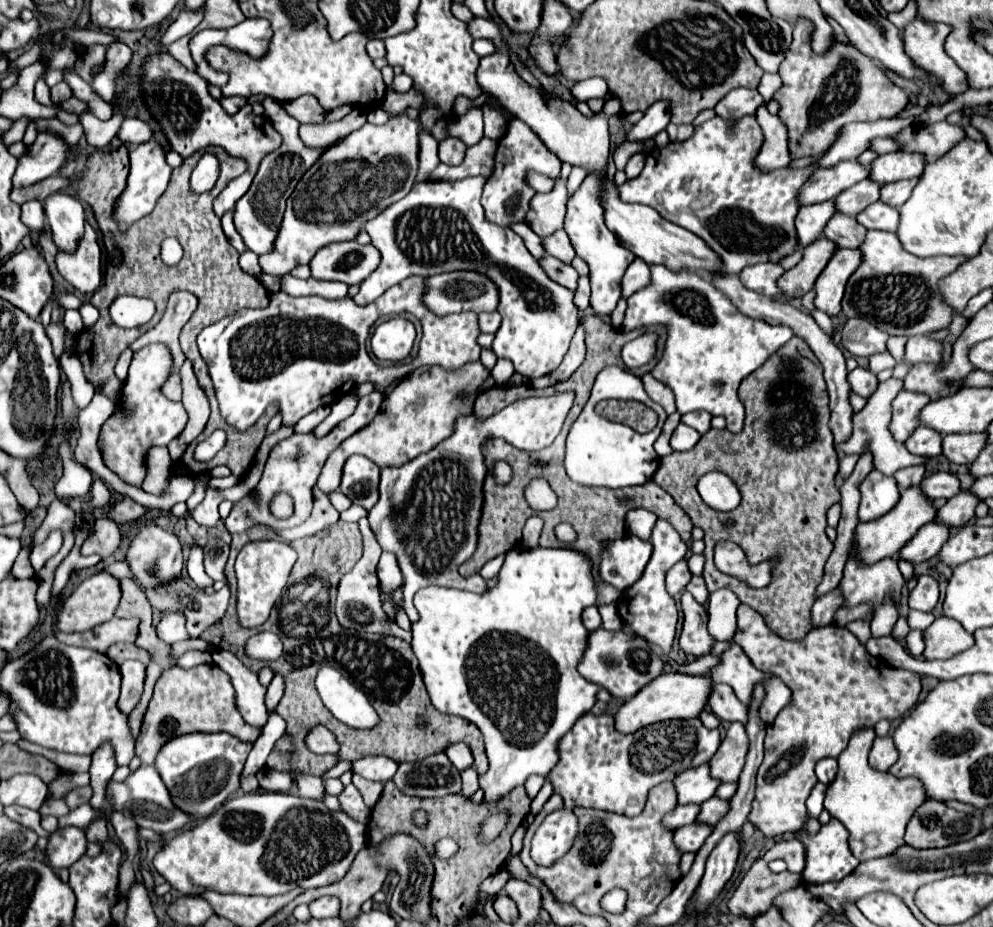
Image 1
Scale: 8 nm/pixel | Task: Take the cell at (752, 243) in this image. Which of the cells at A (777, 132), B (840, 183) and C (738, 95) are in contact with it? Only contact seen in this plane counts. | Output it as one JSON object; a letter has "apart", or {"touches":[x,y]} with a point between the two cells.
{"A":{"touches":[760,148]},"B":{"touches":[803,185]},"C":{"touches":[735,121]}}

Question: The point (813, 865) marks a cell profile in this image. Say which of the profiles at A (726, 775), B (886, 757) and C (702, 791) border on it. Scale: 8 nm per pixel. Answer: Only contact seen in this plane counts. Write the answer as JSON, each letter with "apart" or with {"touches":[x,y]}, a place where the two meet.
{"A":"apart","B":"apart","C":"apart"}

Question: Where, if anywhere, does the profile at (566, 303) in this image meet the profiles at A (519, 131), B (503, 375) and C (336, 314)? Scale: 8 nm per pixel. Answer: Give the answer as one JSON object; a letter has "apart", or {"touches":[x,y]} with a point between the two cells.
{"A":{"touches":[483,209]},"B":{"touches":[510,361]},"C":{"touches":[387,289]}}

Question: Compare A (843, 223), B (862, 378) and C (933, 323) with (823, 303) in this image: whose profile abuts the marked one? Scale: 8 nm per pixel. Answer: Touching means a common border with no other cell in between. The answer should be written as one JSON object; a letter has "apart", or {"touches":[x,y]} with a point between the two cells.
{"A":{"touches":[848,248]},"B":"apart","C":{"touches":[850,278]}}

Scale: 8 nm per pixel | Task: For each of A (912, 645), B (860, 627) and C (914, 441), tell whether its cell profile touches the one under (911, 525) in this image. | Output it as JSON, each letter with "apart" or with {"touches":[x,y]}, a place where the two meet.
{"A":"apart","B":"apart","C":"apart"}

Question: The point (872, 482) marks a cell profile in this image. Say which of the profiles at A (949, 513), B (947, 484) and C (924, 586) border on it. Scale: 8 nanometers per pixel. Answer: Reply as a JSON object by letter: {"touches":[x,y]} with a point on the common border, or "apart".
{"A":"apart","B":"apart","C":"apart"}

